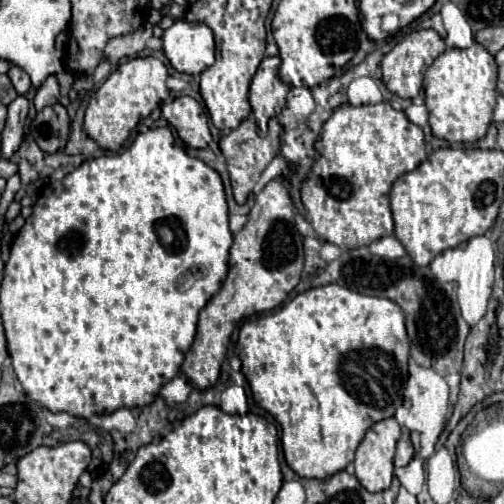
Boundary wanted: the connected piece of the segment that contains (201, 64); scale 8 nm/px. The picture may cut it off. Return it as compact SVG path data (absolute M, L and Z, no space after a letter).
M178 19L178 21L174 21L172 27L168 27L164 31L162 41L164 41L164 53L166 53L168 61L180 73L200 75L204 69L214 65L214 37L212 37L212 29L208 29L208 25L200 25L200 23L192 25L190 21Z

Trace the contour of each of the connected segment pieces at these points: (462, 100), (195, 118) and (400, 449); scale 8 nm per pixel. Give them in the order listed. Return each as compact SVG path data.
M480 43L468 49L446 49L424 75L424 97L434 137L450 143L474 143L484 137L496 105L496 61Z
M176 97L162 105L162 115L188 147L208 147L212 139L208 131L208 117L196 99Z
M404 431L404 435L400 437L398 441L398 447L396 447L396 457L394 457L394 467L404 467L408 465L408 461L414 457L414 447L412 447L412 441L408 437L408 433Z

